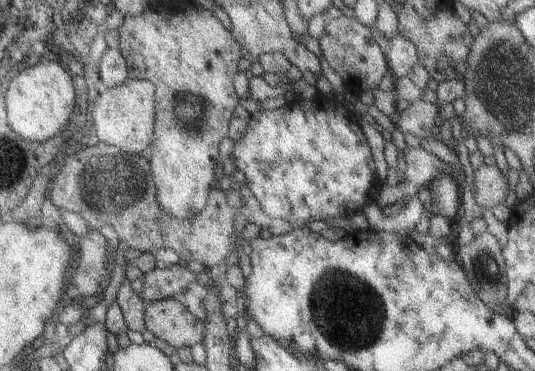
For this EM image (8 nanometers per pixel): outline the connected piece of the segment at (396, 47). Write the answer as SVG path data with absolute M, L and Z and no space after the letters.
M400 35L388 39L383 54L388 71L394 79L408 75L413 65L417 64L418 56L414 44Z

